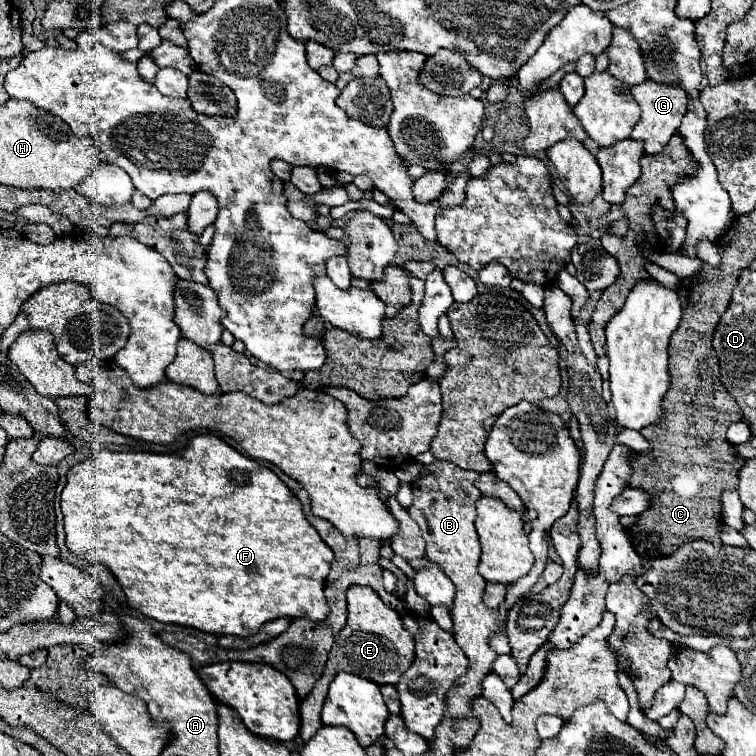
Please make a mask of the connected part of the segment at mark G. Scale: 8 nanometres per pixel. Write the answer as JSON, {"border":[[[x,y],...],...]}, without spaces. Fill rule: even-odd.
{"border":[[[645,80],[643,84],[637,84],[631,88],[631,94],[635,96],[637,104],[641,106],[641,120],[635,124],[631,138],[645,142],[645,152],[655,154],[663,150],[663,146],[669,142],[673,134],[677,134],[677,128],[681,126],[681,120],[687,112],[687,96],[683,86],[679,84],[659,84],[653,80]]]}

